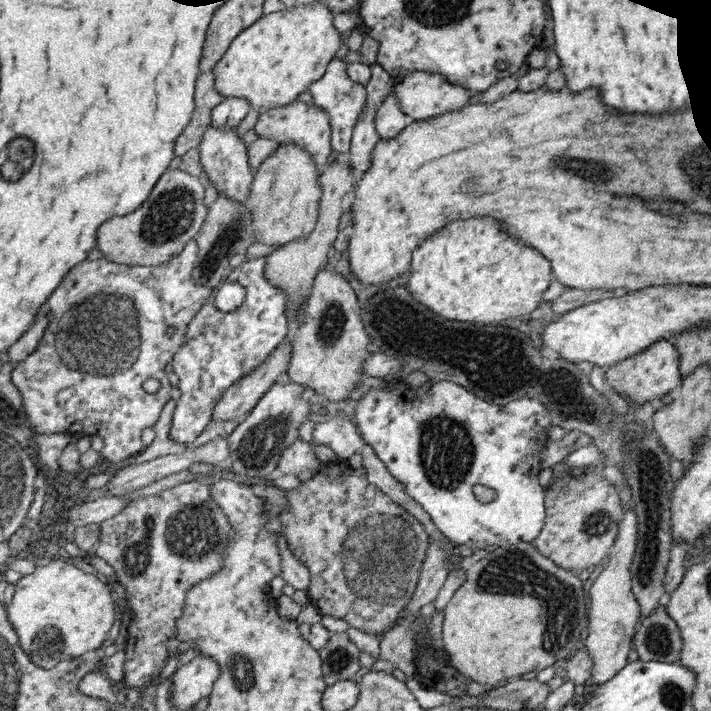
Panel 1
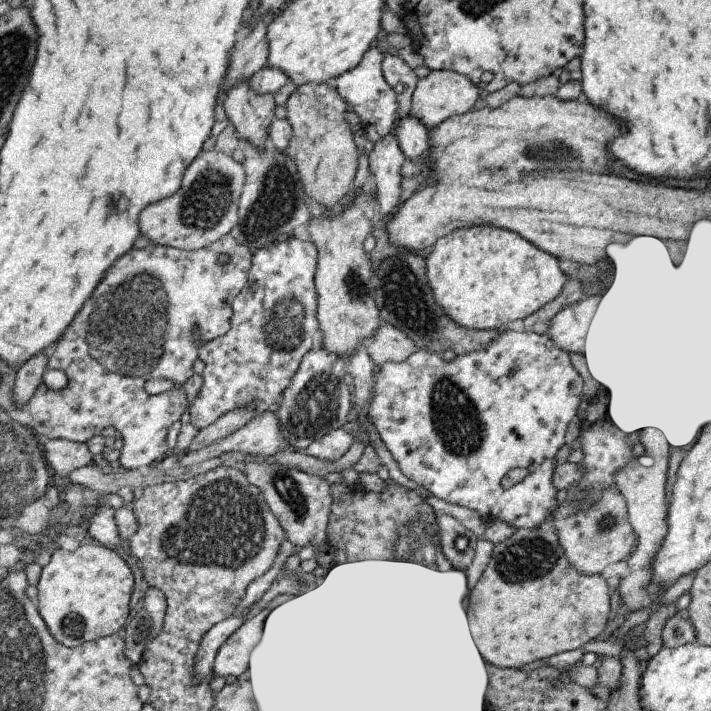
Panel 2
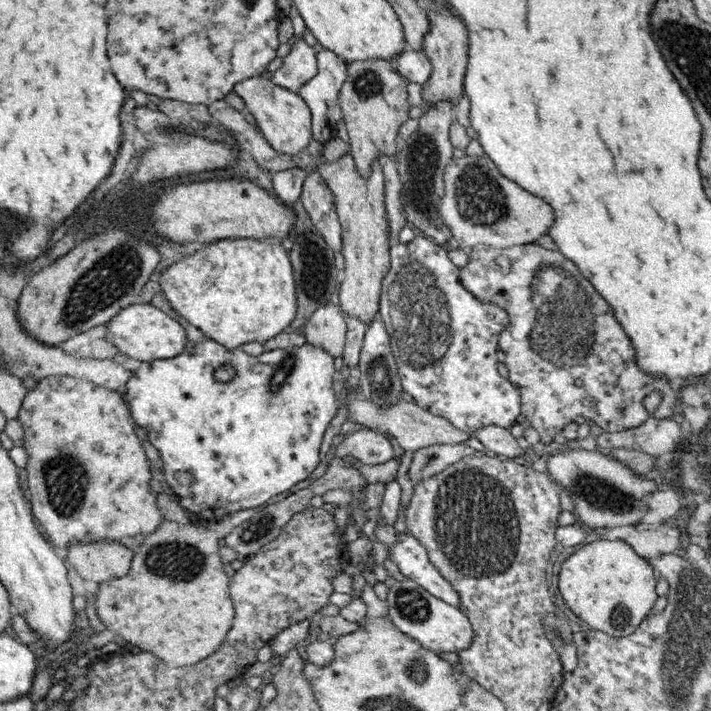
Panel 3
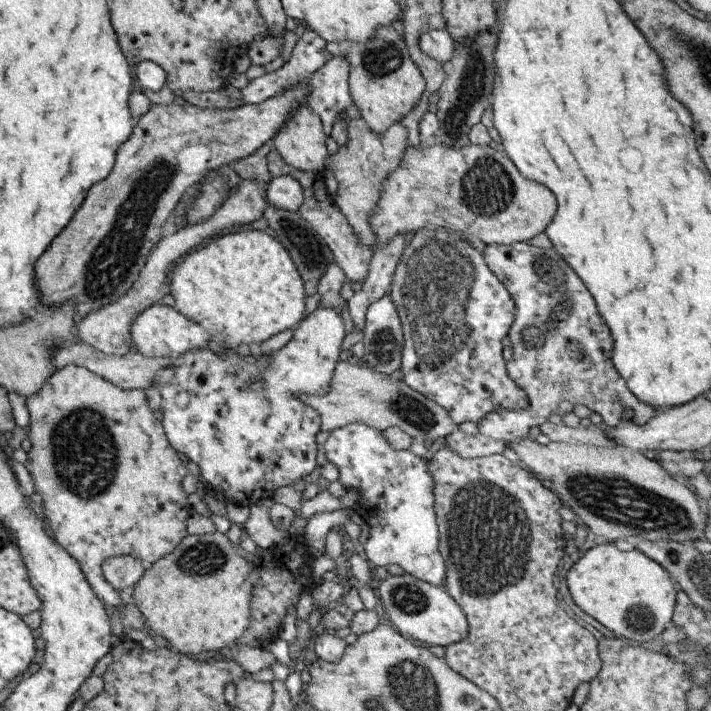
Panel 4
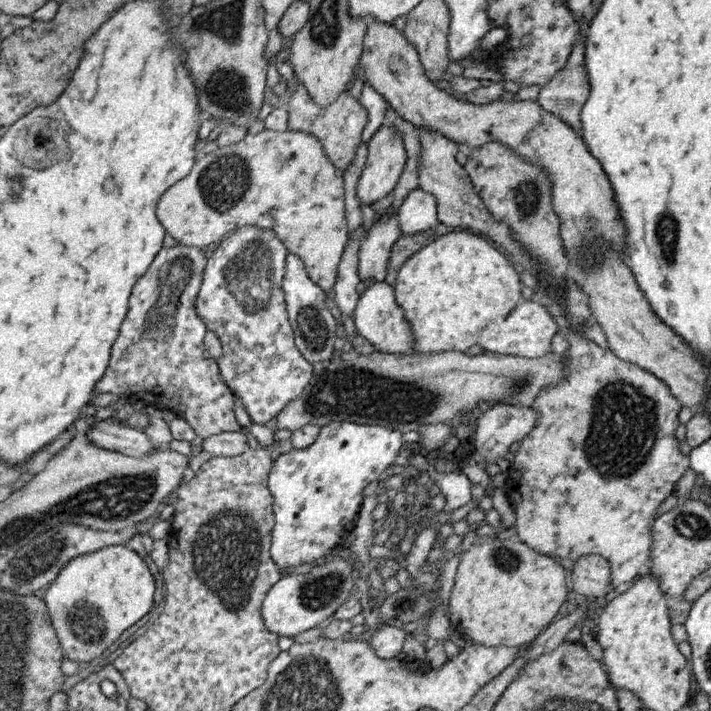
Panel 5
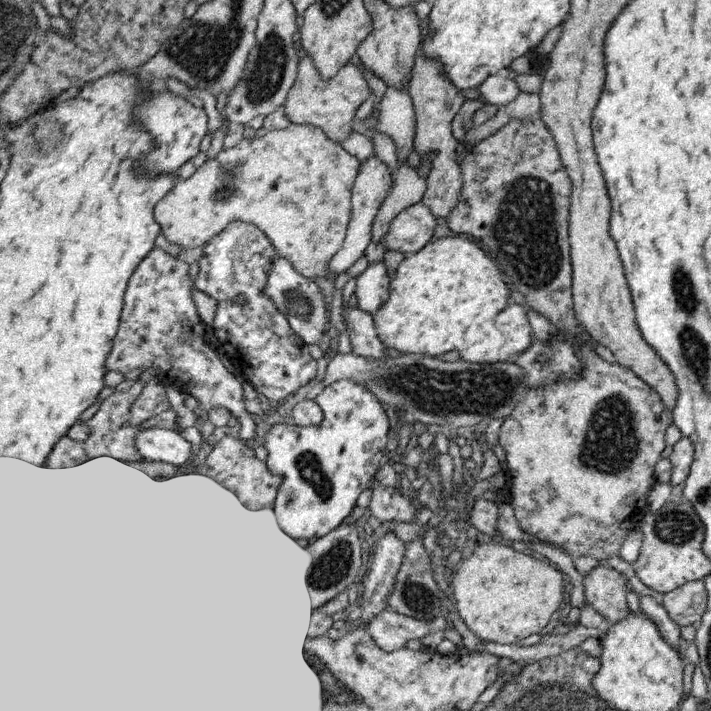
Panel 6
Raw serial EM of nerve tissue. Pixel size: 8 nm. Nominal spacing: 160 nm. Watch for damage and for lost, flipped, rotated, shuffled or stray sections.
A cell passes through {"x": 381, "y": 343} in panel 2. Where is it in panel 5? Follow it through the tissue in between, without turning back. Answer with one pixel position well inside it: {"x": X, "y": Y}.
{"x": 371, "y": 261}

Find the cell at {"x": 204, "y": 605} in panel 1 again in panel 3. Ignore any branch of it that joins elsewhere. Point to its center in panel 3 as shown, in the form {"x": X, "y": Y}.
{"x": 384, "y": 687}

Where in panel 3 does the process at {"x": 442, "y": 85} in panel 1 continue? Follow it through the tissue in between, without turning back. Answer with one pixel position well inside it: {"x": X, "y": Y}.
{"x": 284, "y": 119}

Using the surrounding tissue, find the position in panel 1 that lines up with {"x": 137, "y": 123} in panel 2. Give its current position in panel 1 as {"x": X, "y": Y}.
{"x": 112, "y": 133}

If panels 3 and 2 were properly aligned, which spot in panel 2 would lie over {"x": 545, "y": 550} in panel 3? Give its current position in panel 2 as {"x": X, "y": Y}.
{"x": 153, "y": 555}

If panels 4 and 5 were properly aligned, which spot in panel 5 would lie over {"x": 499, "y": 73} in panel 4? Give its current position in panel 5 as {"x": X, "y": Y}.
{"x": 214, "y": 75}

